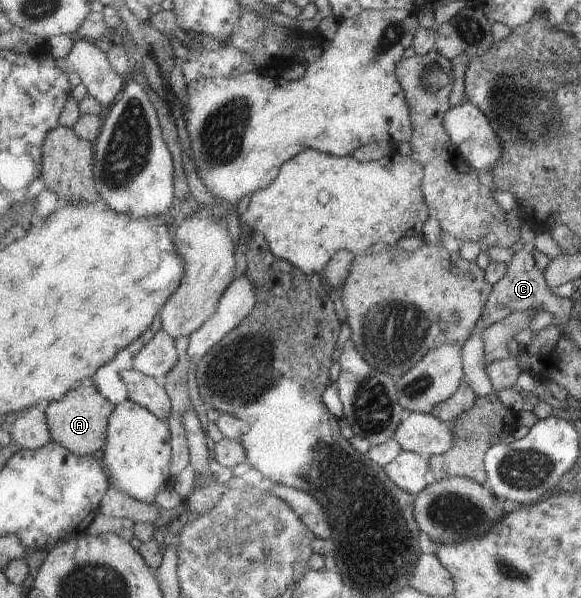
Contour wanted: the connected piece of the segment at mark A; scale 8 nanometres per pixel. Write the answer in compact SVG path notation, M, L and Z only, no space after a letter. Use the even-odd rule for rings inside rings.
M85 383L70 390L59 402L49 402L43 406L47 417L49 430L54 441L65 445L76 455L94 455L100 451L109 433L109 419L112 417L116 405L112 400L102 397L100 391L92 383Z

